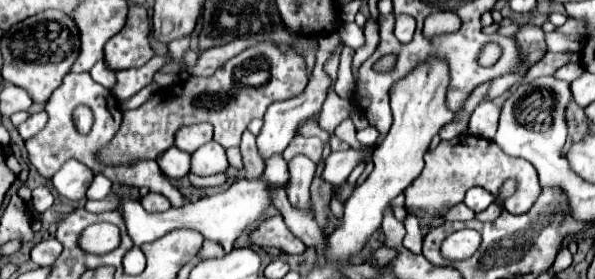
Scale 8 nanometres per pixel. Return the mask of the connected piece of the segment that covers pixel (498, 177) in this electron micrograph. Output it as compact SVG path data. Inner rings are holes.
M463 133L451 141L441 141L433 151L427 151L423 173L405 191L405 197L407 197L405 205L411 213L415 213L419 217L421 231L427 235L429 221L441 217L449 207L461 203L463 195L469 187L477 185L477 187L483 187L483 189L499 195L499 191L507 179L517 181L517 189L511 195L511 213L513 215L527 213L541 193L541 185L539 185L535 167L525 159L503 153L495 141Z

